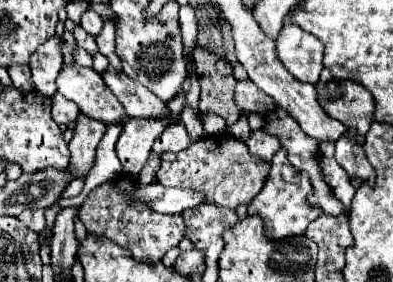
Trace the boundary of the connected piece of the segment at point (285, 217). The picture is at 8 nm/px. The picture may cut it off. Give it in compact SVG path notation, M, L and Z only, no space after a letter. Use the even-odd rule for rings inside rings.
M279 150L275 154L275 160L271 160L271 172L267 176L267 182L263 190L255 196L255 200L247 206L249 216L261 216L265 236L269 240L283 240L289 236L301 236L309 222L313 222L321 212L319 208L307 204L307 192L311 192L311 182L301 172L295 172L291 168L291 162L287 160L287 154Z

